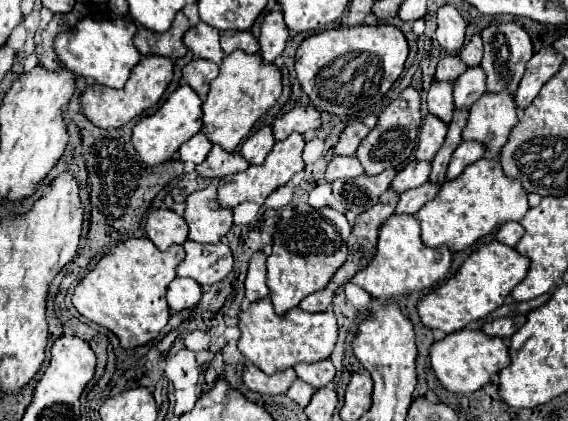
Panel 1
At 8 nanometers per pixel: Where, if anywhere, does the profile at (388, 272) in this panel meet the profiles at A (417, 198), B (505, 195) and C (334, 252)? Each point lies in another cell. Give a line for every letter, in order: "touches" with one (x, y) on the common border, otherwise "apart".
A: touches (405, 214)
B: touches (428, 245)
C: apart

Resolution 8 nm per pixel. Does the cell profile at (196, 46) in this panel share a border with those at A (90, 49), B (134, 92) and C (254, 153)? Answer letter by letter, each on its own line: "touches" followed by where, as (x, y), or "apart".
A: apart
B: apart
C: apart

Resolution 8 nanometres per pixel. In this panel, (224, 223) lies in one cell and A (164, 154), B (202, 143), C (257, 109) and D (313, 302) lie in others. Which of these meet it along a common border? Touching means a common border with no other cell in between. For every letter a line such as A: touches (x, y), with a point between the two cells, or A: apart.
A: apart
B: apart
C: apart
D: apart

